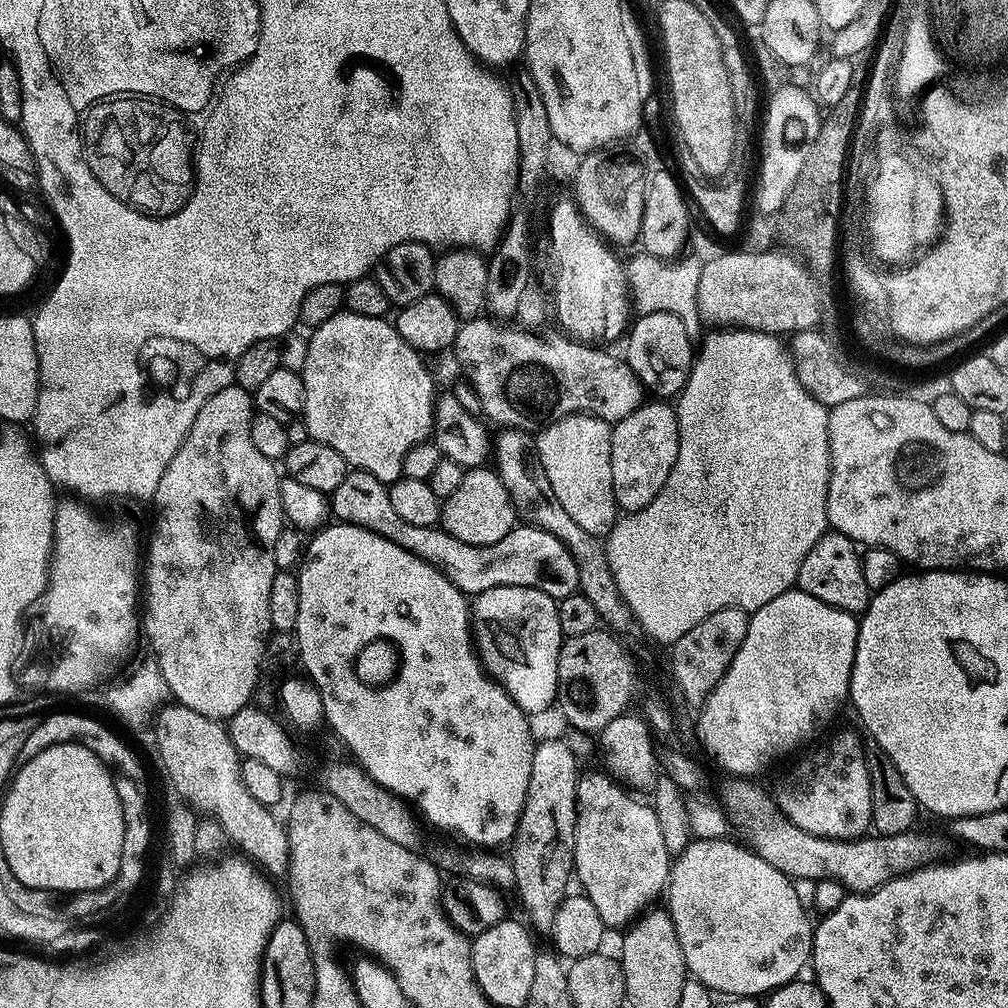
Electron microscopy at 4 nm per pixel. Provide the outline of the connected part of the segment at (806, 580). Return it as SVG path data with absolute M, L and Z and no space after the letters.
M829 530L814 542L814 546L810 546L806 558L802 558L796 584L800 591L814 594L814 598L822 598L822 602L830 606L853 614L863 613L868 606L870 589L866 586L866 578L862 578L860 557L857 545L850 538L846 538L841 532Z

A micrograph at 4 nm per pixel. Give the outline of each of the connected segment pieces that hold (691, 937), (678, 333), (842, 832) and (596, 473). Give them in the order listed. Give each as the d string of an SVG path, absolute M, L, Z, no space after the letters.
M730 838L718 840L693 839L681 852L671 861L668 882L666 885L666 911L668 917L674 924L674 934L678 934L678 946L682 946L682 958L684 964L692 974L702 974L704 985L713 994L719 994L724 998L760 998L765 994L770 994L775 988L780 988L783 984L789 984L792 980L805 971L812 955L812 934L814 931L813 921L808 921L809 909L804 908L798 902L797 895L794 894L792 887L792 877L782 870L770 866L757 852L751 848L743 846L741 843L734 844Z
M645 312L635 318L636 325L628 332L626 359L630 370L634 370L634 374L642 381L645 389L652 391L653 388L660 395L657 397L675 397L684 391L684 384L688 380L688 375L692 373L693 337L682 322L682 318L669 312Z
M840 732L820 744L816 752L804 756L784 777L774 791L777 809L802 830L831 840L859 840L872 828L872 774L866 744L852 732Z
M569 414L553 421L549 428L541 430L535 455L554 488L555 497L574 522L594 536L607 537L618 519L610 474L612 424L591 414Z

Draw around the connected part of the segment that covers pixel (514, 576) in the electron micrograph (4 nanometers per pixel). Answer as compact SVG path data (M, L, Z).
M363 470L349 471L348 476L342 478L342 486L330 494L330 512L339 523L362 526L433 564L469 598L498 586L526 586L542 590L559 602L580 587L579 568L570 550L554 534L524 522L512 528L510 534L499 542L490 546L474 546L454 538L440 526L410 526L410 522L402 522L394 511L388 485Z

